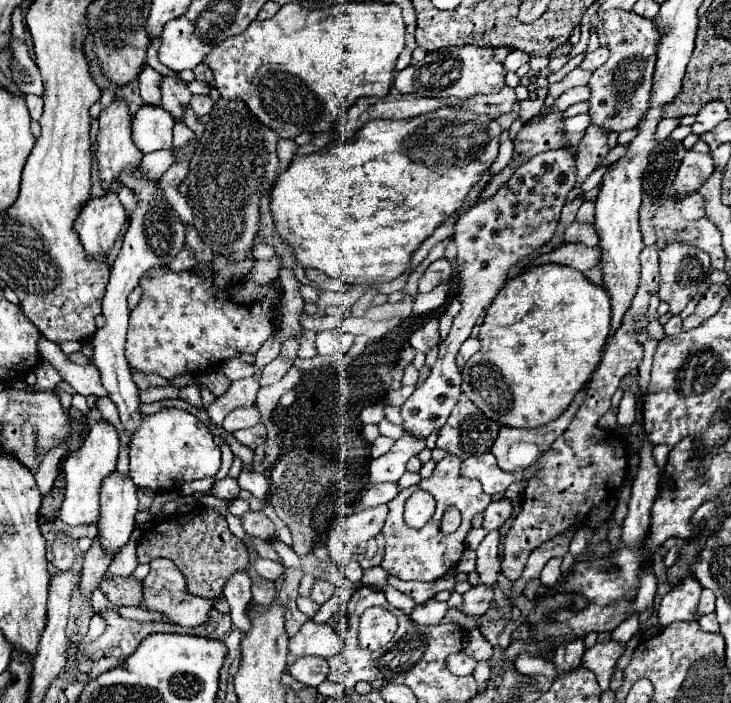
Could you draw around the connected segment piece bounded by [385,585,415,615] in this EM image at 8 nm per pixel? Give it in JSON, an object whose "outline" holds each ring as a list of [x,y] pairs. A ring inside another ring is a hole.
{"outline":[[[387,585],[387,587],[385,587],[385,597],[387,597],[389,605],[393,605],[393,607],[397,607],[397,609],[405,611],[407,615],[415,609],[415,601],[413,601],[409,595],[401,593],[399,589],[395,589],[395,587],[391,587],[391,585]]]}

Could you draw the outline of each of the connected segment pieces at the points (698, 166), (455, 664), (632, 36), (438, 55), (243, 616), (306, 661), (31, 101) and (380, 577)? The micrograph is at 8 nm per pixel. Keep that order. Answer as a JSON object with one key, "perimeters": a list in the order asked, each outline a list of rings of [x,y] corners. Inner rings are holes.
{"perimeters":[[[[687,151],[685,159],[679,165],[677,177],[675,177],[675,195],[677,197],[685,197],[689,193],[695,193],[713,173],[715,165],[709,153],[695,153],[695,151]]],[[[457,651],[455,655],[449,655],[445,665],[453,675],[471,675],[475,669],[475,663],[477,663],[475,659],[469,659],[469,655],[465,655],[463,651]]],[[[613,9],[603,15],[603,31],[607,35],[607,45],[611,57],[599,69],[595,69],[589,87],[591,87],[591,119],[595,125],[605,127],[607,131],[629,131],[637,127],[649,109],[653,71],[657,61],[657,43],[659,31],[651,19],[645,19],[633,11]]],[[[475,45],[443,47],[433,53],[427,53],[427,57],[421,63],[409,65],[407,69],[399,71],[393,85],[399,93],[413,93],[435,99],[467,99],[473,95],[491,95],[501,91],[501,87],[505,87],[505,67],[499,61],[495,61],[493,49],[483,49]]],[[[245,571],[235,573],[223,591],[223,597],[227,599],[229,607],[231,607],[231,619],[233,623],[245,633],[249,629],[249,619],[247,619],[247,605],[251,603],[251,579]]],[[[299,657],[291,667],[289,673],[307,687],[319,687],[329,675],[329,665],[321,657]]],[[[29,95],[27,97],[27,107],[29,107],[29,115],[33,121],[37,121],[43,113],[43,99],[41,97],[35,97],[35,95]]],[[[377,565],[377,567],[371,567],[371,569],[367,569],[367,571],[363,573],[363,579],[361,579],[361,583],[363,583],[365,587],[383,589],[383,587],[387,585],[387,571],[385,571],[381,565]]]]}

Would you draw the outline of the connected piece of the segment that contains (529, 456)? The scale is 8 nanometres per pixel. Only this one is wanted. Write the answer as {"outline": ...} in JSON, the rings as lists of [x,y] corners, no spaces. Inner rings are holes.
{"outline":[[[585,389],[573,399],[569,409],[559,419],[551,421],[545,427],[539,429],[501,427],[499,437],[491,447],[497,465],[503,471],[523,471],[529,465],[533,465],[551,447],[553,439],[557,439],[557,435],[561,435],[567,429],[583,399],[585,399]],[[531,447],[535,447],[535,451]]]}

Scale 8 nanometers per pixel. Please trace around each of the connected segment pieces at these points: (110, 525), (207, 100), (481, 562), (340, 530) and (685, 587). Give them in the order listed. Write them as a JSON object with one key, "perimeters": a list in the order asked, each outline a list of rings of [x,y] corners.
{"perimeters":[[[[113,471],[101,487],[101,519],[97,523],[105,551],[119,553],[135,529],[137,487],[131,477]]],[[[193,95],[189,101],[189,107],[197,113],[197,115],[207,115],[213,109],[213,101],[209,95]]],[[[489,531],[477,549],[477,573],[479,583],[495,585],[501,573],[499,561],[499,531]]],[[[381,505],[365,509],[361,513],[353,513],[349,517],[335,518],[331,523],[333,531],[329,531],[325,542],[331,561],[347,567],[355,555],[355,549],[381,531],[387,513],[387,505]]],[[[695,577],[685,579],[681,587],[673,587],[659,605],[659,611],[657,611],[659,627],[667,627],[675,621],[695,621],[697,619],[695,609],[697,609],[701,591],[703,587],[697,583]]]]}

